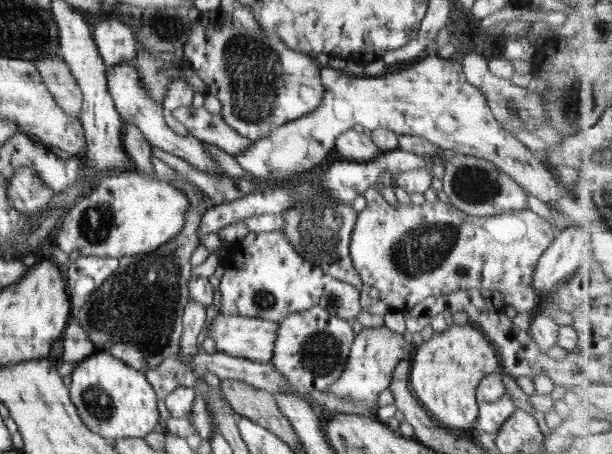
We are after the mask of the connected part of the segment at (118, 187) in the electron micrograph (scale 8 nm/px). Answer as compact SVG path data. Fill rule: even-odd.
M138 171L120 172L103 176L88 193L81 196L72 208L65 211L57 232L56 244L65 254L77 252L79 256L118 258L153 252L157 247L173 240L185 226L185 214L189 212L189 198L183 190L171 182L147 178Z

